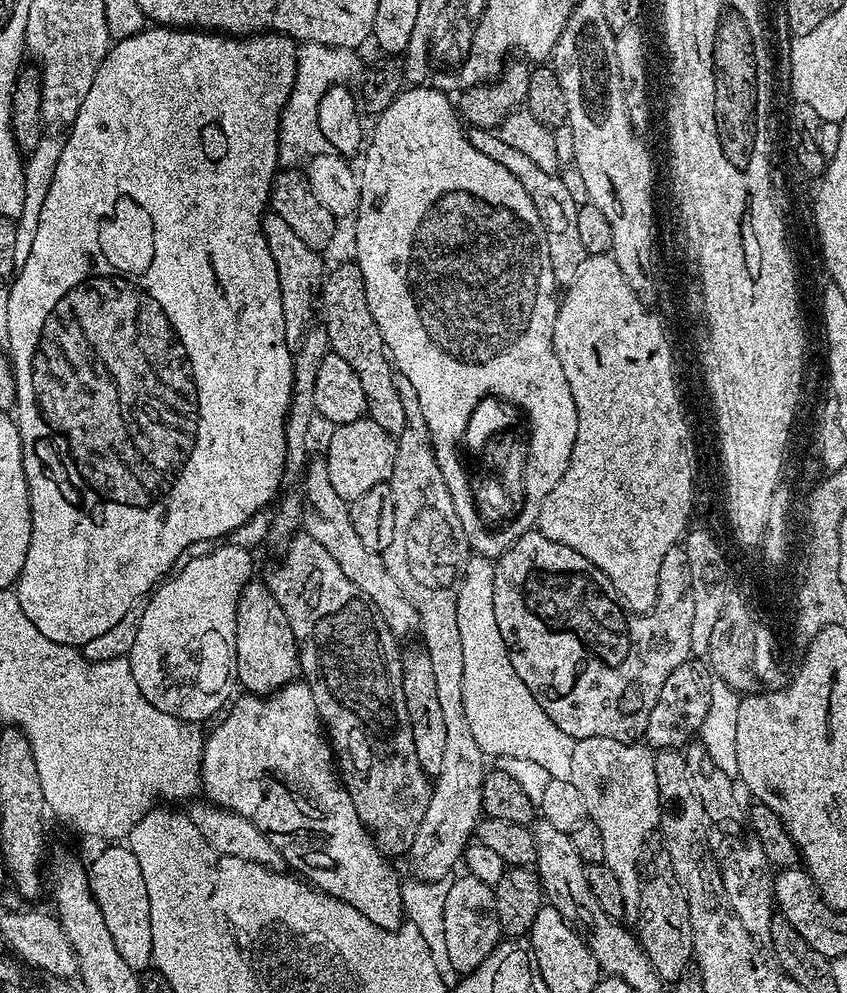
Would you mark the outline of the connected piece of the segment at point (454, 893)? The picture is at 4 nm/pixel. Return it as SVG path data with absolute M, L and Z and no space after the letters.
M461 875L460 884L452 884L446 894L444 907L444 937L446 950L450 954L450 962L454 970L461 974L473 972L500 943L502 935L499 928L498 916L495 914L493 902L495 894L493 885L482 884L474 877Z

